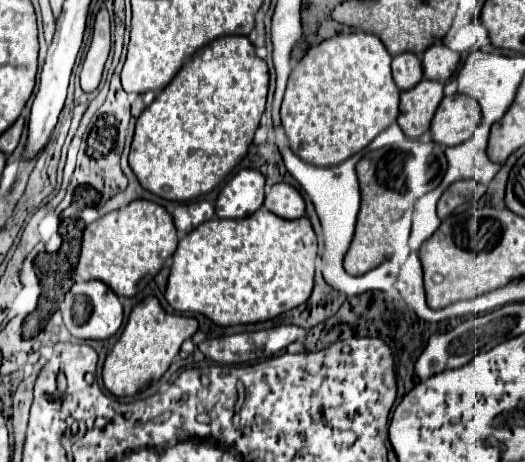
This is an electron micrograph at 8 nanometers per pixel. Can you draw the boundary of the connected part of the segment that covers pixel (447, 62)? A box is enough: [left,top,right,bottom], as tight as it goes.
[422,43,460,83]

